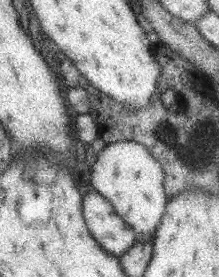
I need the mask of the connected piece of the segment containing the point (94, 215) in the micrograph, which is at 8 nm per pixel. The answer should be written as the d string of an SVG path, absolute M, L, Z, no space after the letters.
M98 192L82 196L81 211L90 235L107 254L118 258L139 240Z

